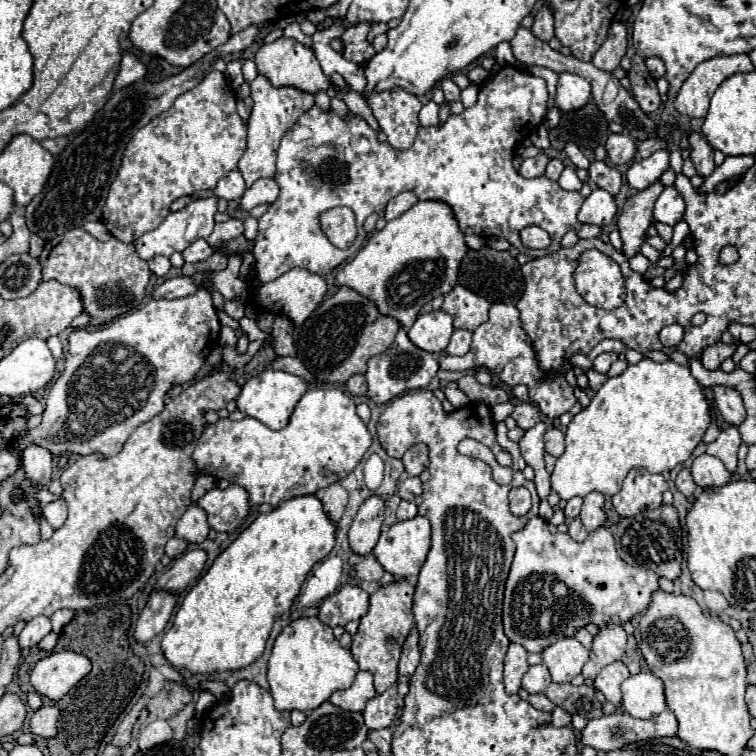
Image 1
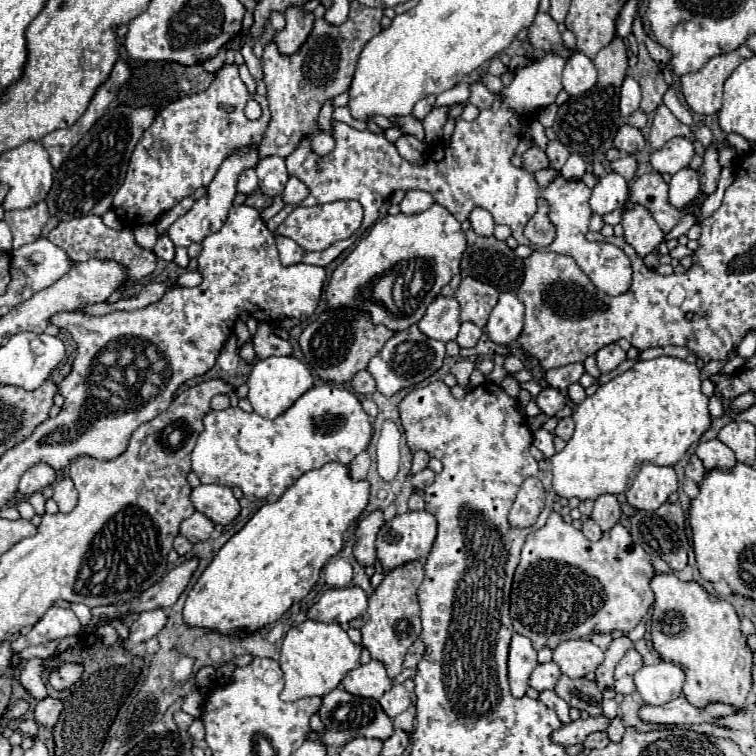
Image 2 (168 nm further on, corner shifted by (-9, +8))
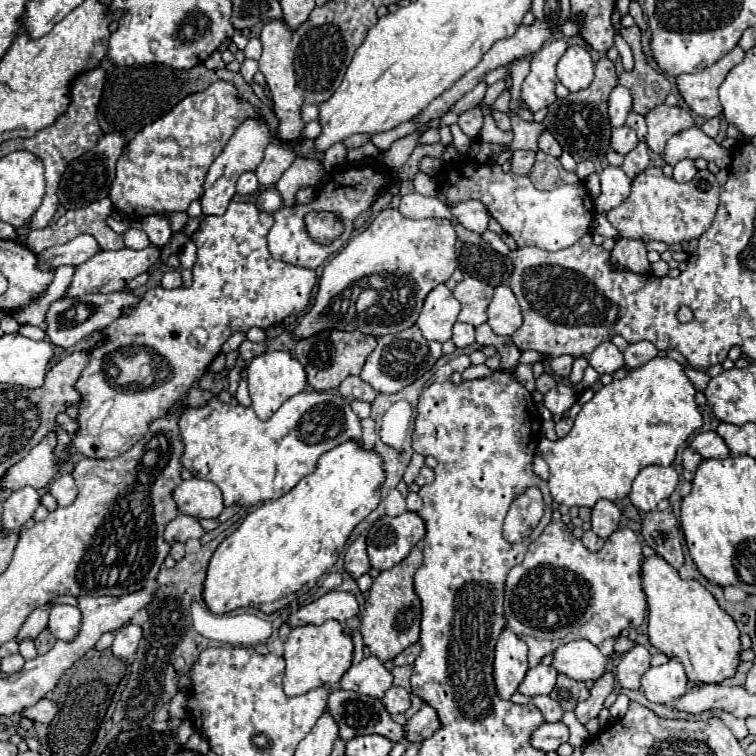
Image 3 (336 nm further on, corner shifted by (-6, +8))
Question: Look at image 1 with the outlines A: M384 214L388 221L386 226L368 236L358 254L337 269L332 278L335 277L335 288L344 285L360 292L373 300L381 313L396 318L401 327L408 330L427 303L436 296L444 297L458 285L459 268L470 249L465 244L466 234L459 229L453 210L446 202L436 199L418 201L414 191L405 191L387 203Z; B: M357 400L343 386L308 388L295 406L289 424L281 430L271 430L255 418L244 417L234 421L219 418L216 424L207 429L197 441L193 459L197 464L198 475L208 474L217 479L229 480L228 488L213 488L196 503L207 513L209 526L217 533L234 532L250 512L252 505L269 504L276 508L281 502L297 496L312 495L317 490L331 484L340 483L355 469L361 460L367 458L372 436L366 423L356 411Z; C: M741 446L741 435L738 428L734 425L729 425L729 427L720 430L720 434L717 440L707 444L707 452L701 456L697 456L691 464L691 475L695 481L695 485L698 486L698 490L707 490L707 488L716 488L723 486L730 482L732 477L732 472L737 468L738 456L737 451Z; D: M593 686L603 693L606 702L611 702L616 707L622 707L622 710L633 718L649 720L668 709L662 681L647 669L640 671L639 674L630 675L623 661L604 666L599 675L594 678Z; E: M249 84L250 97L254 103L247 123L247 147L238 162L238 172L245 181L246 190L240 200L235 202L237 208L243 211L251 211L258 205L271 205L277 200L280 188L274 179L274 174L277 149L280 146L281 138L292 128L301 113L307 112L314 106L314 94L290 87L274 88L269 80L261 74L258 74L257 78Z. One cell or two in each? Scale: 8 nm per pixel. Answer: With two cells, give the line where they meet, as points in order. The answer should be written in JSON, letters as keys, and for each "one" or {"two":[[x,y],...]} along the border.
{"A":{"two":[[417,200],[403,213],[388,221]]},"B":{"two":[[231,483],[236,482],[241,485],[248,493],[248,499],[252,504]]},"C":{"two":[[706,453],[714,455],[730,473]]},"D":{"two":[[629,674],[620,684],[621,700],[619,705]]},"E":{"two":[[273,177],[261,177],[246,189]]}}

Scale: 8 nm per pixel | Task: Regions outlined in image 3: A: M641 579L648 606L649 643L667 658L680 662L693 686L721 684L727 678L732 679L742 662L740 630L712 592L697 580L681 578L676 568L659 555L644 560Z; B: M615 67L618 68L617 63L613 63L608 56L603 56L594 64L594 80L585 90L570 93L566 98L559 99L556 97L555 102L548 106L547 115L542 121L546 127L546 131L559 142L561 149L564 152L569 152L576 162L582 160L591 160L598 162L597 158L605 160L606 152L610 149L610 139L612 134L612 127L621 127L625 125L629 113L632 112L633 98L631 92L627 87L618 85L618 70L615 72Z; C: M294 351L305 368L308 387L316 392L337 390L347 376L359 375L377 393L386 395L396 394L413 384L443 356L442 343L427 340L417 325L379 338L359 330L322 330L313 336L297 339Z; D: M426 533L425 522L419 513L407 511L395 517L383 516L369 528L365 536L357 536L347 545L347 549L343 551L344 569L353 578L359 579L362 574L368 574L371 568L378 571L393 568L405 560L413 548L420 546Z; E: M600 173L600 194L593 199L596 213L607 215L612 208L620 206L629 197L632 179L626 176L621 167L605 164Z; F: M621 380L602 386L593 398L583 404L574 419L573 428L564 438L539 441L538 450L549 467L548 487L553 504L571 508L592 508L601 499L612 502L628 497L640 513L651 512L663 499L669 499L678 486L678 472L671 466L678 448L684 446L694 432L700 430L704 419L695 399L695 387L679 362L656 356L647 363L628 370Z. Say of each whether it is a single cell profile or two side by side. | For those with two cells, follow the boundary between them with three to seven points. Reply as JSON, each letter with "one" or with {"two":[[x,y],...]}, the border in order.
{"A":"one","B":{"two":[[617,84],[608,95],[607,100],[607,113],[611,127]]},"C":{"two":[[377,338],[375,347],[366,357],[359,374]]},"D":{"two":[[366,535],[366,553],[372,567]]},"E":"one","F":{"two":[[670,465],[650,464],[643,467],[632,481],[628,496]]}}

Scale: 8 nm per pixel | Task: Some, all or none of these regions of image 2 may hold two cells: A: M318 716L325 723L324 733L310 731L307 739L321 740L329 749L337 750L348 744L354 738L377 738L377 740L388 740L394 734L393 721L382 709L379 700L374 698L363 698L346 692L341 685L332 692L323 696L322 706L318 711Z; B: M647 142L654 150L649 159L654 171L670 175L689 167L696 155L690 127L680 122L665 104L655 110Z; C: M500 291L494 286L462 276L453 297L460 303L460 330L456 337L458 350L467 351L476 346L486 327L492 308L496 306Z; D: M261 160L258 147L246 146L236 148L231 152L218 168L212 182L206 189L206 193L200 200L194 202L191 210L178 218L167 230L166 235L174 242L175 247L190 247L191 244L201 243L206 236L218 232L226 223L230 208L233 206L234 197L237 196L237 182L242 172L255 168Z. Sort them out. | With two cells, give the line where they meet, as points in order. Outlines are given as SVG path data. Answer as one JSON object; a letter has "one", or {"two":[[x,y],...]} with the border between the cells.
{"A":"one","B":{"two":[[689,135],[686,137],[672,137],[654,151]]},"C":{"two":[[461,322],[464,320],[471,321],[483,330]]},"D":"one"}

